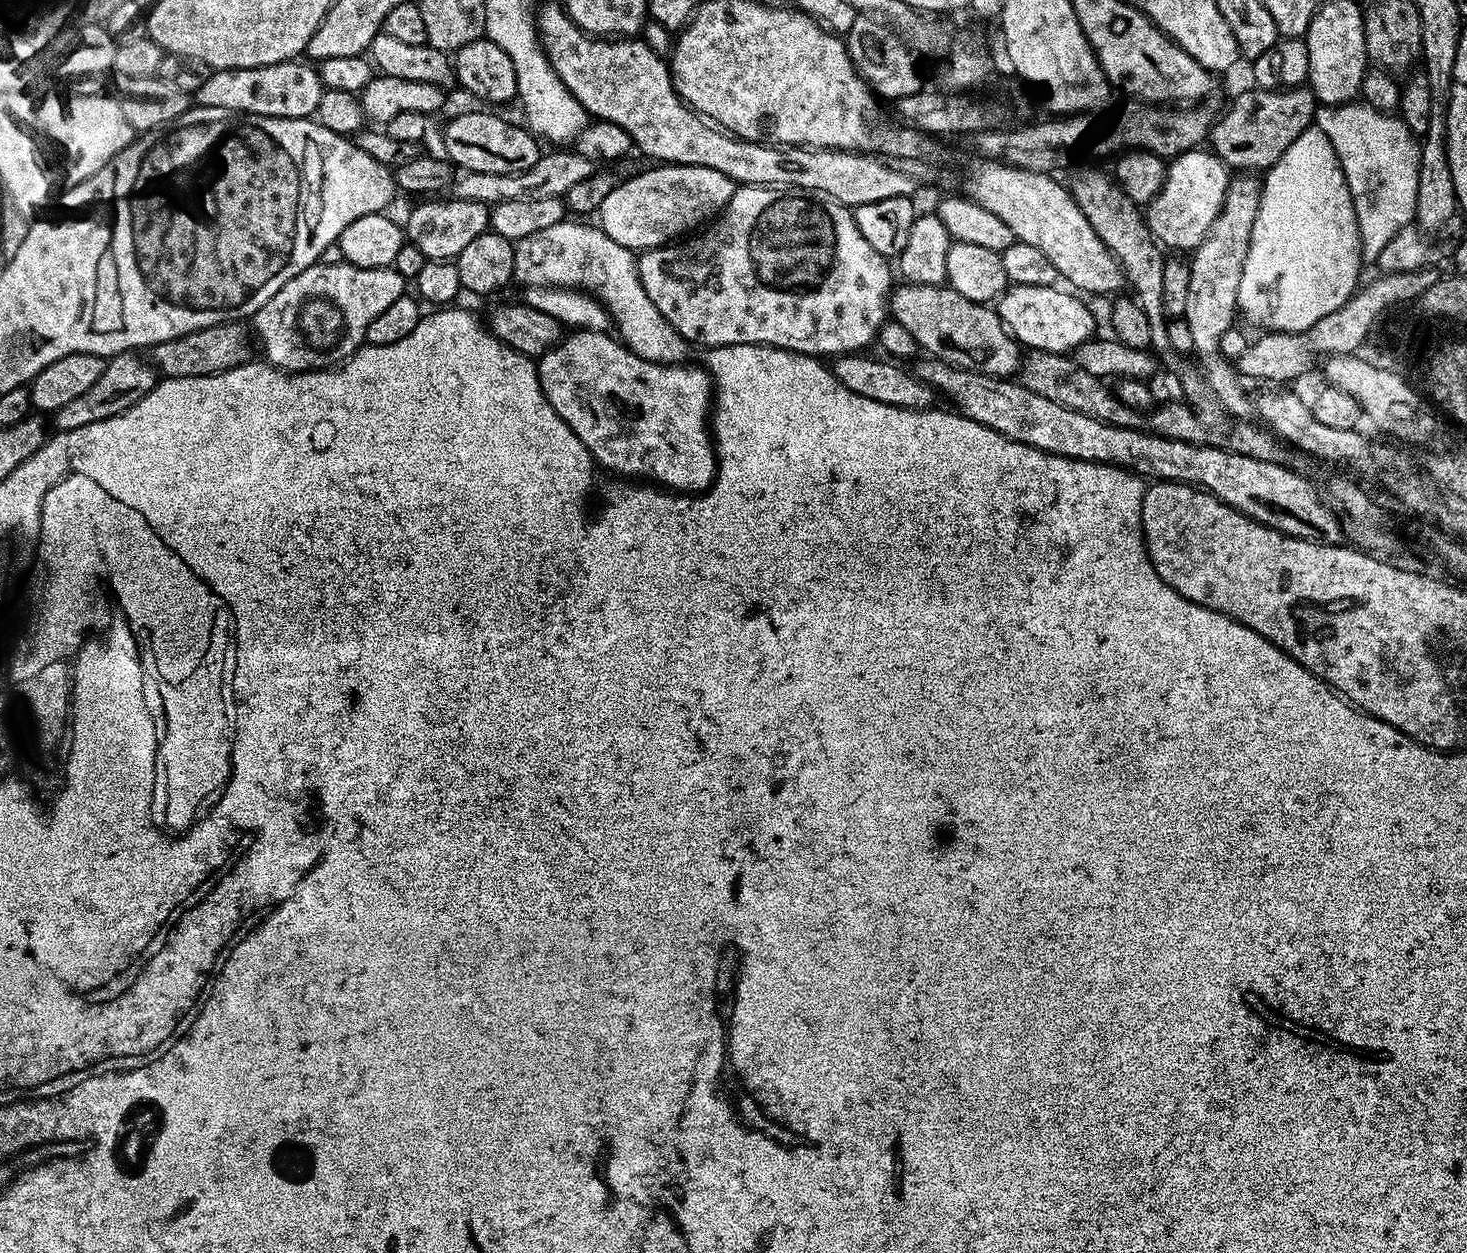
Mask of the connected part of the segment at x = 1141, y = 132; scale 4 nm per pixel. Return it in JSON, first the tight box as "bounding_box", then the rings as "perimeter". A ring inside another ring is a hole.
{"bounding_box":[1098,102,1212,160],"perimeter":[[[1128,102],[1116,124],[1099,140],[1098,148],[1104,154],[1116,148],[1146,151],[1170,160],[1203,145],[1211,127],[1212,117],[1204,106],[1161,108],[1142,102]]]}

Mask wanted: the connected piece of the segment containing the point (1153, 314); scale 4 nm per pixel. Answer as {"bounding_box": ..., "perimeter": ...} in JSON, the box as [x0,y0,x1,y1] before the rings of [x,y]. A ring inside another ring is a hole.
{"bounding_box":[1070,168,1172,354],"perimeter":[[[1084,168],[1078,171],[1070,191],[1076,205],[1087,216],[1087,221],[1094,227],[1095,233],[1103,240],[1103,244],[1119,261],[1124,271],[1125,281],[1136,290],[1135,299],[1145,312],[1150,323],[1149,349],[1154,354],[1168,352],[1172,348],[1168,339],[1168,318],[1163,310],[1163,284],[1165,257],[1155,237],[1148,229],[1147,221],[1134,204],[1127,202],[1123,193],[1113,188],[1111,177],[1096,168]],[[1112,200],[1112,212],[1107,212],[1108,203]]]}

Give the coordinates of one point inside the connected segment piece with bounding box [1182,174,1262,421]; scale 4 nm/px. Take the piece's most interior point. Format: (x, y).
(1216, 266)

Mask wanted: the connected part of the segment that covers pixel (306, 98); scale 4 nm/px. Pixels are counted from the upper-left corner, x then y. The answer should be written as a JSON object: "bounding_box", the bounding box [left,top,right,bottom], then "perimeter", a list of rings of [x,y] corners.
{"bounding_box":[194,60,326,120],"perimeter":[[[286,60],[283,64],[267,64],[261,68],[221,68],[213,71],[212,76],[206,78],[206,83],[198,86],[194,93],[195,103],[199,106],[218,106],[222,110],[291,120],[311,117],[326,89],[320,81],[319,71],[311,63],[300,63]]]}

